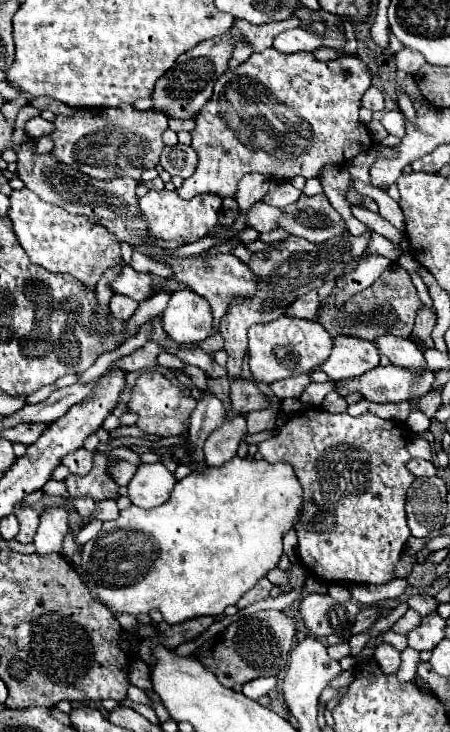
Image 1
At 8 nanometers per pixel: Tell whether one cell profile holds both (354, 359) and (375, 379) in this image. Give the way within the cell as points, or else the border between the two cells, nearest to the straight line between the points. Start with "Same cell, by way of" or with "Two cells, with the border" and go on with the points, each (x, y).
Two cells, with the border (337, 383), (340, 380), (360, 377), (363, 373), (369, 372), (372, 368), (376, 368), (376, 366), (379, 365)

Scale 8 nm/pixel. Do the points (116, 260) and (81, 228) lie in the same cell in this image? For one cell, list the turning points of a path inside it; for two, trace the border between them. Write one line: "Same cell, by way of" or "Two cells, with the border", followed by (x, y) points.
Same cell, by way of (107, 261)

